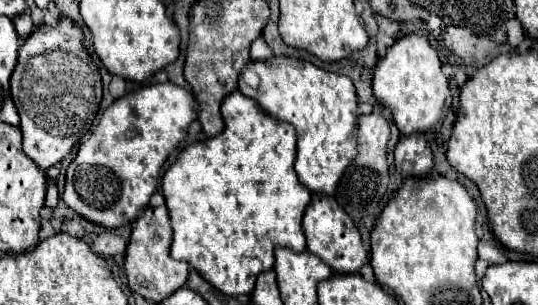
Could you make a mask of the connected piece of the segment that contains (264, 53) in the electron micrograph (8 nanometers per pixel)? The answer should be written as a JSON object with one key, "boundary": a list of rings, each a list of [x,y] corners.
{"boundary":[[[259,36],[253,44],[251,44],[251,60],[267,60],[271,58],[273,52],[271,48],[267,46],[267,42],[263,40],[263,36]]]}

